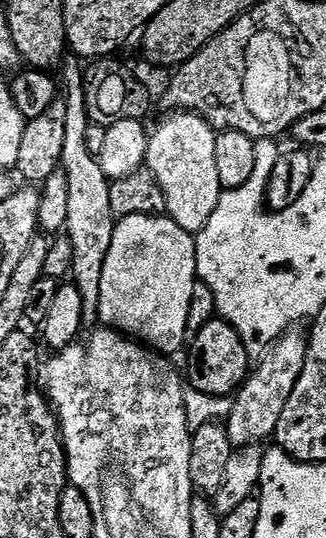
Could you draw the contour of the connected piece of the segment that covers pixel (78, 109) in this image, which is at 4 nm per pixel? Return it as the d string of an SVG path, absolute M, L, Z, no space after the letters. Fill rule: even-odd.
M70 54L61 61L61 83L64 85L64 99L68 110L68 122L64 129L64 154L61 169L66 172L68 180L68 216L64 229L70 236L75 250L72 271L72 283L80 290L84 298L82 311L83 325L99 323L98 307L100 306L100 278L104 274L104 262L112 246L112 234L116 218L112 214L112 181L104 174L98 158L88 150L86 131L92 123L91 113L86 106L86 77L81 68L79 57Z

